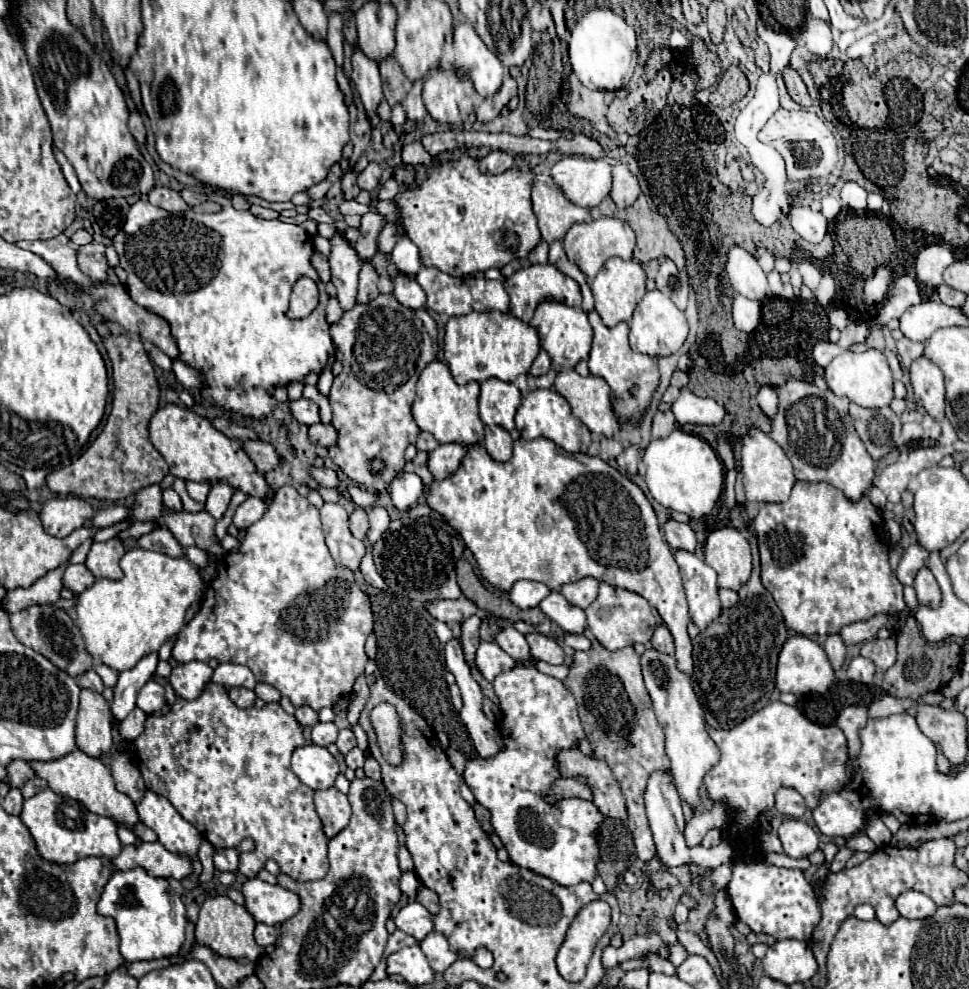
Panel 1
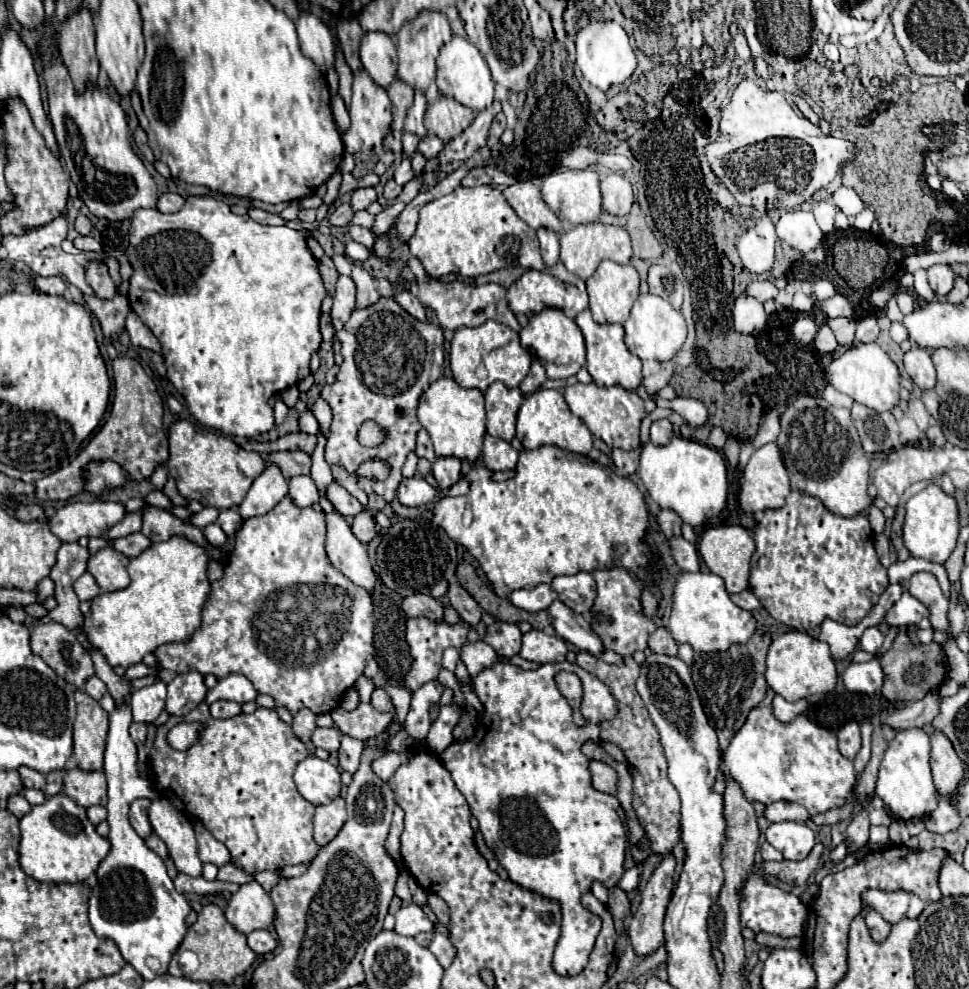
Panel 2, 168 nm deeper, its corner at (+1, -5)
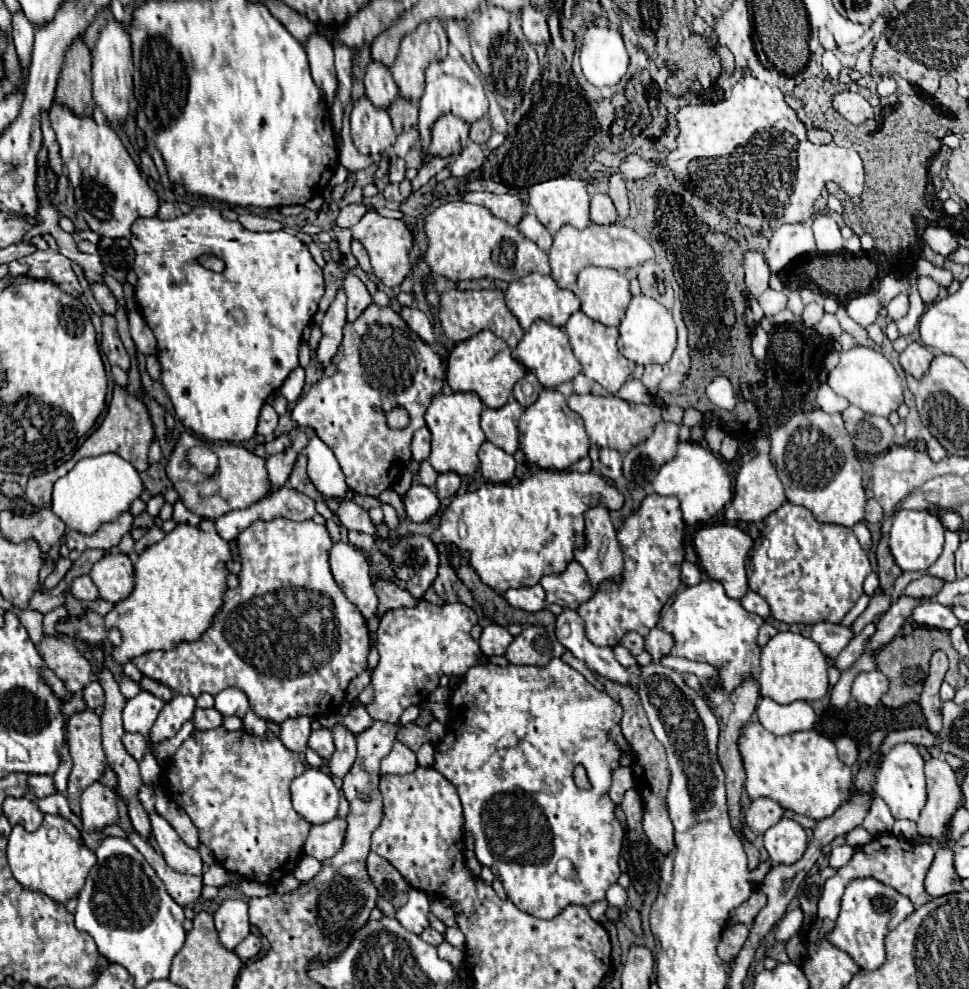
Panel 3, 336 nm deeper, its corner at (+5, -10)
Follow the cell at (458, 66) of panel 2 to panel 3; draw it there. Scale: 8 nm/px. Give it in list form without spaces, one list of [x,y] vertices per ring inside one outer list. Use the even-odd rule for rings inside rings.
[[[444,57],[440,61],[432,61],[426,69],[426,93],[420,99],[420,117],[418,117],[418,129],[420,129],[424,149],[428,149],[428,143],[430,143],[432,123],[444,113],[452,113],[464,119],[466,123],[474,123],[476,119],[488,113],[488,99],[484,93],[482,79],[478,73],[472,71],[472,67],[462,57],[458,59]]]

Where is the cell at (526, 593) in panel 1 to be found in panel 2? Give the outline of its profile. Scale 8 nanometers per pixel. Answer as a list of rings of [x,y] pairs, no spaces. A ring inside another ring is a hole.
[[[540,584],[532,590],[514,590],[510,596],[510,602],[522,610],[540,612],[540,610],[546,610],[556,598],[558,594],[548,584]]]

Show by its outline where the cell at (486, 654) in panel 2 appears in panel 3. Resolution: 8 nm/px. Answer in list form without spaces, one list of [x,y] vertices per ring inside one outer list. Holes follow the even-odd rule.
[[[424,599],[408,609],[388,611],[378,627],[378,653],[380,661],[372,675],[374,701],[366,705],[366,711],[376,721],[398,723],[404,709],[420,705],[436,689],[440,675],[462,677],[466,671],[480,663],[482,651],[470,637],[470,629],[478,617],[474,609],[462,603],[446,603],[436,607]]]

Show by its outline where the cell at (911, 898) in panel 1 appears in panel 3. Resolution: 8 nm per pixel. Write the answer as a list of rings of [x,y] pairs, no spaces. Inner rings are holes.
[[[856,879],[848,883],[844,897],[842,897],[842,909],[836,921],[834,931],[828,935],[830,943],[844,949],[852,955],[852,959],[862,969],[876,969],[884,963],[884,937],[890,929],[894,929],[898,923],[902,923],[910,913],[914,911],[914,905],[908,897],[900,895],[892,887],[876,881],[876,879]]]

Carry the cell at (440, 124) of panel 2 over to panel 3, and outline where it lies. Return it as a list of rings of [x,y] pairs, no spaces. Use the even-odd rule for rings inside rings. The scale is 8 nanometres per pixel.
[[[446,113],[432,125],[432,141],[428,151],[432,155],[448,157],[460,153],[466,143],[468,143],[468,123],[462,121],[460,117],[454,117],[452,113]]]

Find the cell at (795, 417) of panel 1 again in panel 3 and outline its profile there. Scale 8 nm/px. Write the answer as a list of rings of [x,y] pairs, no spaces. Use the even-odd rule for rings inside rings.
[[[822,409],[800,411],[770,433],[770,459],[784,483],[786,497],[794,505],[810,509],[824,523],[852,527],[864,521],[864,485],[862,467],[856,457],[854,441],[848,435],[840,413],[824,413]]]

